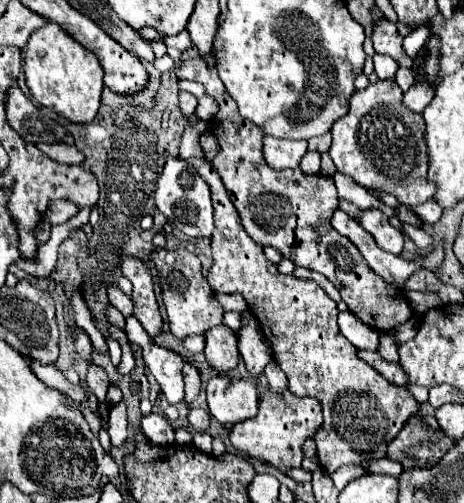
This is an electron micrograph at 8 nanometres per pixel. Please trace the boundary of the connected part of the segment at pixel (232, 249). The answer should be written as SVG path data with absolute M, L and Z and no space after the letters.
M200 120L196 126L186 126L186 132L182 136L180 144L180 158L190 162L200 170L200 176L208 182L212 190L212 202L214 202L214 234L212 234L212 268L206 276L210 288L216 294L242 294L248 310L256 316L260 322L260 328L272 348L274 360L280 364L280 368L288 376L288 388L296 396L314 396L322 404L324 412L324 422L320 432L316 434L314 442L318 448L318 462L320 466L330 474L342 464L360 464L362 460L378 460L386 456L388 442L400 432L404 422L418 412L418 402L416 398L402 386L390 384L384 376L380 376L372 366L368 366L366 360L358 356L358 348L340 332L336 324L336 302L328 298L328 294L312 280L302 280L296 278L294 274L282 274L274 262L270 262L264 256L264 246L254 242L242 228L240 216L234 210L234 204L228 198L228 192L224 190L224 184L220 182L220 176L212 170L212 164L204 158L204 152L200 148L200 134L208 130L208 124Z

